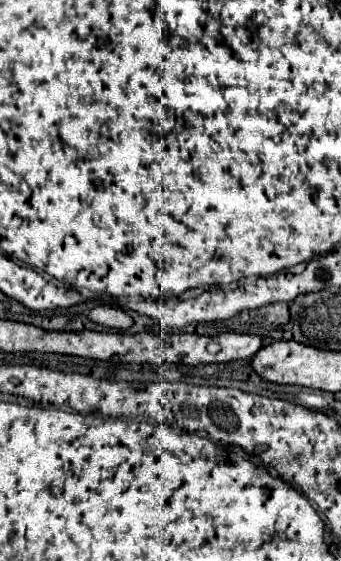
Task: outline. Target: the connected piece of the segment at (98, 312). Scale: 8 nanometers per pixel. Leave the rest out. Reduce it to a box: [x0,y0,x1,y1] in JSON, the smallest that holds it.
[90,305,134,329]

